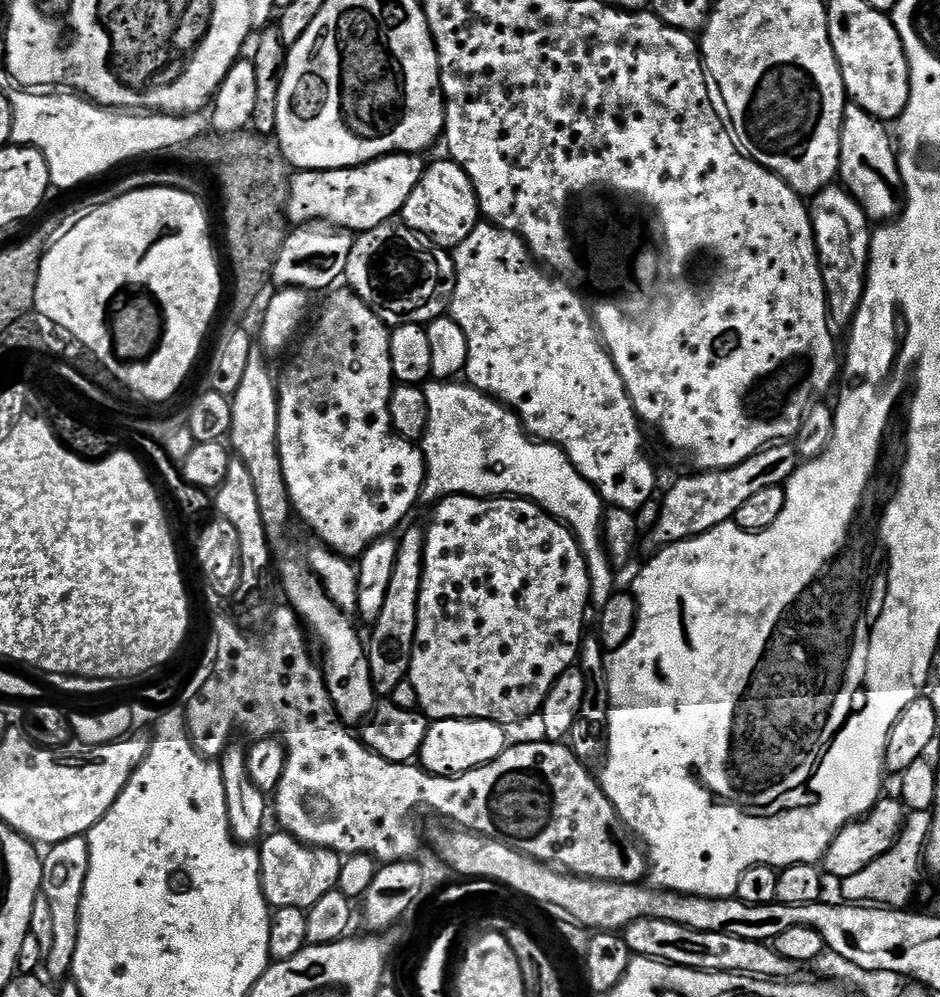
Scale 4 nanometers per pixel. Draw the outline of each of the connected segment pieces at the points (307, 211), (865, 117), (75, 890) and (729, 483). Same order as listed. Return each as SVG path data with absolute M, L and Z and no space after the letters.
M398 152L380 156L356 168L329 172L297 171L288 182L286 219L292 226L312 226L319 222L353 234L374 230L374 226L382 226L403 213L410 194L414 194L414 186L418 186L424 173L424 159L420 154Z
M855 106L845 107L840 135L839 183L860 204L872 222L888 222L902 208L902 177L893 137L881 121Z
M84 836L66 838L66 842L51 845L43 853L42 859L44 865L42 866L40 890L46 900L50 902L54 925L54 943L46 954L46 969L48 968L49 972L47 975L56 981L71 973L74 950L78 950L78 922L82 910L82 894L86 886L86 874L90 870L90 846Z
M781 442L771 445L756 452L746 462L742 462L733 468L717 468L715 470L700 470L697 476L684 476L676 480L668 488L664 501L660 504L660 513L656 516L656 525L652 528L652 540L656 546L676 544L680 540L690 540L694 536L700 536L703 532L709 532L714 526L729 523L735 517L736 511L749 500L753 494L758 494L766 486L781 486L788 477L796 471L798 457L796 449L791 443Z

